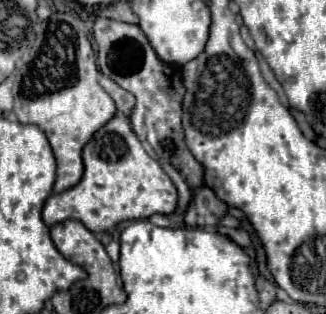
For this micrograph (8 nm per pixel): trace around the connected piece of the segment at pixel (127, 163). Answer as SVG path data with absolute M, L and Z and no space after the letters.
M121 112L109 120L83 150L85 174L75 188L49 196L43 208L43 222L47 226L63 220L79 220L91 232L105 232L125 220L149 218L153 214L173 214L177 208L177 188L165 174L161 164L151 158L139 138L135 136L129 118Z

